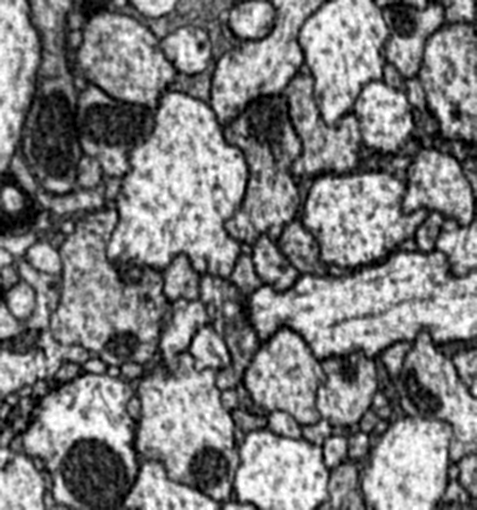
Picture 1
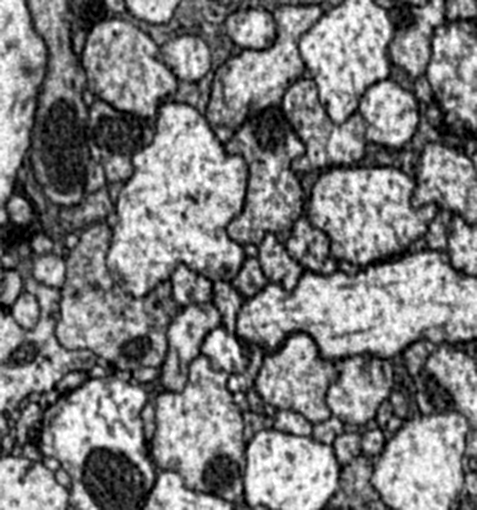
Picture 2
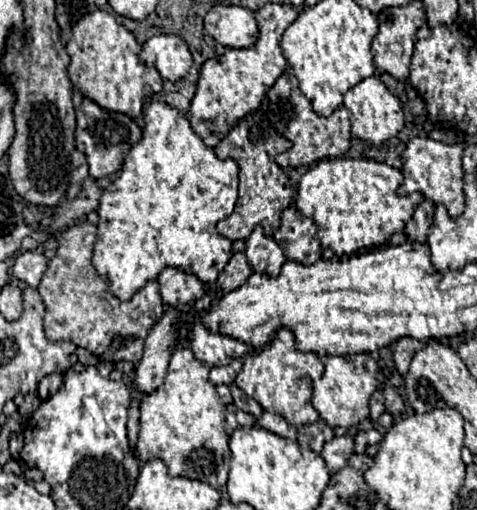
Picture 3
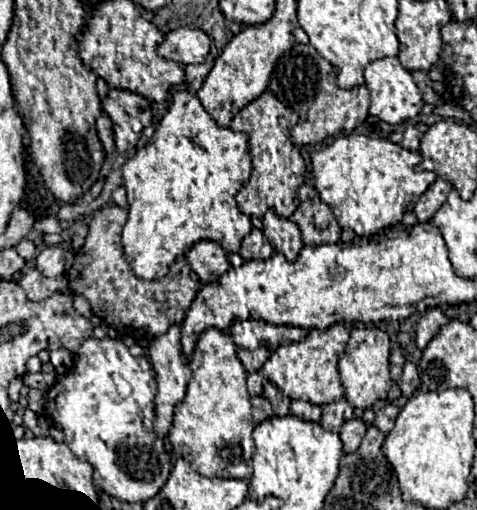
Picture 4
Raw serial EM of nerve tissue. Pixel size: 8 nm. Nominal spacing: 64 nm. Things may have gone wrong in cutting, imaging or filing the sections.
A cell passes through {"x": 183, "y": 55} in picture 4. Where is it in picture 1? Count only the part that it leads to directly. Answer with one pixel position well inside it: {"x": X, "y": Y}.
{"x": 189, "y": 50}

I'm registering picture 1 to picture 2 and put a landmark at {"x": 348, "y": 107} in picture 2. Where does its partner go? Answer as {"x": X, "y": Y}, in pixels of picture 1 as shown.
{"x": 342, "y": 107}

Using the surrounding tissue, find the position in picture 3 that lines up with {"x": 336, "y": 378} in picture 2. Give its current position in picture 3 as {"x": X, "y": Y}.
{"x": 320, "y": 372}

